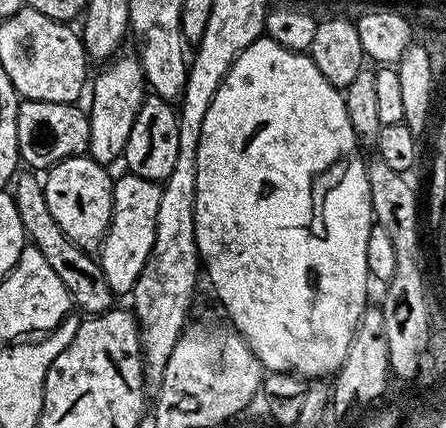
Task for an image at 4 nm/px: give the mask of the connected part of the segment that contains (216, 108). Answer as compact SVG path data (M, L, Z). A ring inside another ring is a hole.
M267 35L260 37L250 47L246 47L238 55L238 59L230 67L230 71L225 75L224 81L218 87L214 99L210 103L210 111L206 111L206 119L202 119L202 135L198 143L198 183L196 184L196 214L194 215L194 231L196 232L196 246L200 252L203 272L208 273L208 281L212 284L212 289L216 292L218 300L224 304L224 309L228 312L231 328L243 337L245 343L250 347L252 354L260 360L261 366L265 370L273 369L276 373L301 373L305 379L323 378L328 379L339 370L340 366L347 359L347 353L350 351L352 340L355 337L355 331L359 326L360 317L363 315L368 300L368 285L370 278L368 268L366 267L366 239L370 239L370 231L374 224L372 213L372 192L368 182L368 167L366 157L360 154L362 148L358 140L354 127L350 127L350 115L346 113L346 103L341 90L328 82L326 75L318 69L311 56L307 52L295 53L293 49L288 49L285 45L279 45L277 41L272 41Z

